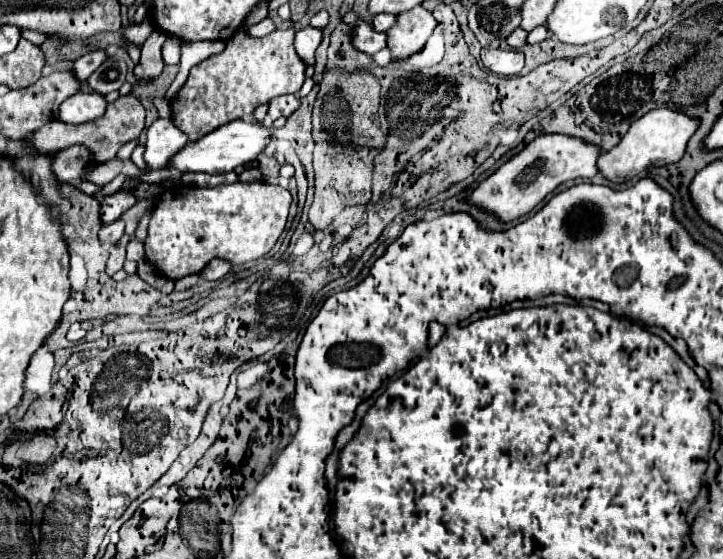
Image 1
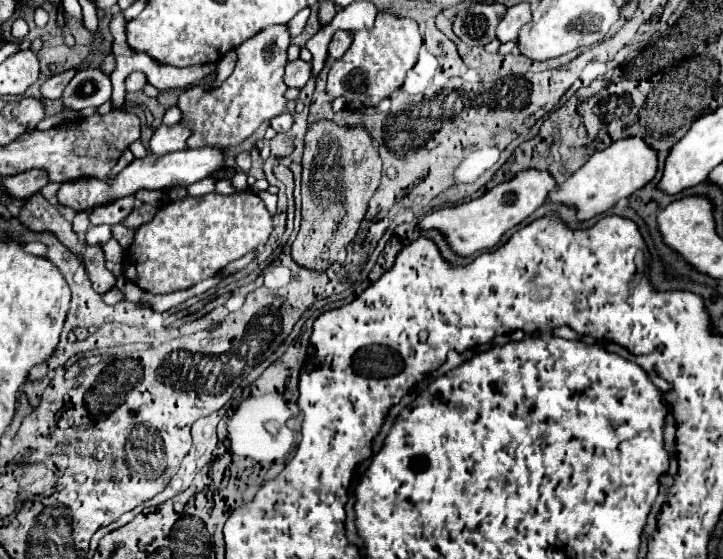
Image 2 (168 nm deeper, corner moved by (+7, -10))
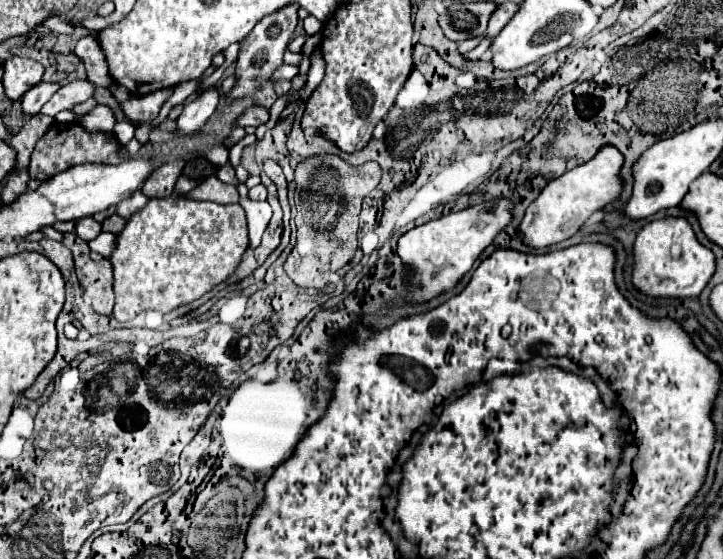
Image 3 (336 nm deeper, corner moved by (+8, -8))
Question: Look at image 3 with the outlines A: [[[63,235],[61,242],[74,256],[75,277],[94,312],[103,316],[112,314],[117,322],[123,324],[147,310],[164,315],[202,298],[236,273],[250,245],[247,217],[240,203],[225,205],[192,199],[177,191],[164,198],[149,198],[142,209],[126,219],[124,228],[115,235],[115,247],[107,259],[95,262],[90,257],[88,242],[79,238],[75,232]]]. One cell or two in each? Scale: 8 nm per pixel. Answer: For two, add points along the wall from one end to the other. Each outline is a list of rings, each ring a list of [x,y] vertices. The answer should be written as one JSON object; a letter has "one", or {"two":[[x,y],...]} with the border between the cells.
{"A":{"two":[[106,259],[109,261],[112,273],[114,295],[112,313]]}}

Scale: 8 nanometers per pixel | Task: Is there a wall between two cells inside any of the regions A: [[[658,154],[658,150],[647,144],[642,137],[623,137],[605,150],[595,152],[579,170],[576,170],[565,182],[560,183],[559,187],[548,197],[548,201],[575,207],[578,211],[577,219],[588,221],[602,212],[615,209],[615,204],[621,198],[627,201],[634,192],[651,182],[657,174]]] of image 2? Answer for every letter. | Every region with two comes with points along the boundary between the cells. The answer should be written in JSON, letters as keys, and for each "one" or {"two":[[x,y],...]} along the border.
{"A":"one"}

